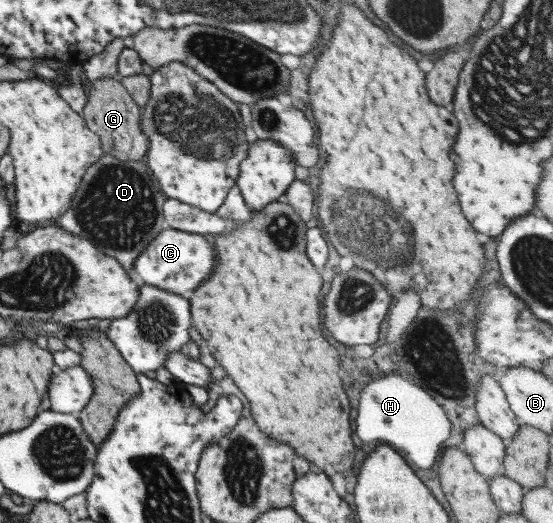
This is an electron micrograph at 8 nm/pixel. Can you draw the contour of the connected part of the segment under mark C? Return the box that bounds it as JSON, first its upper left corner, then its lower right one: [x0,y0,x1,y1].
[131,227,215,298]

